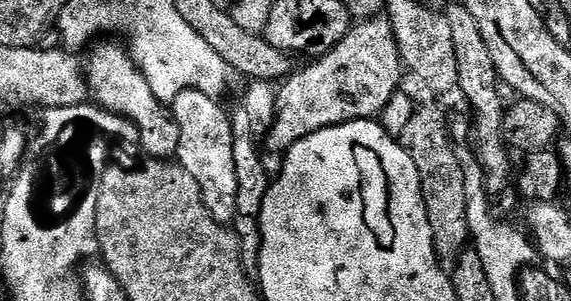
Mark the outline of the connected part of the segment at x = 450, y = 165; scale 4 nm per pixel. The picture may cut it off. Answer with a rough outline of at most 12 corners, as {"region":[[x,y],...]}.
{"region":[[419,105],[400,138],[420,172],[438,265],[471,241],[447,115]]}

